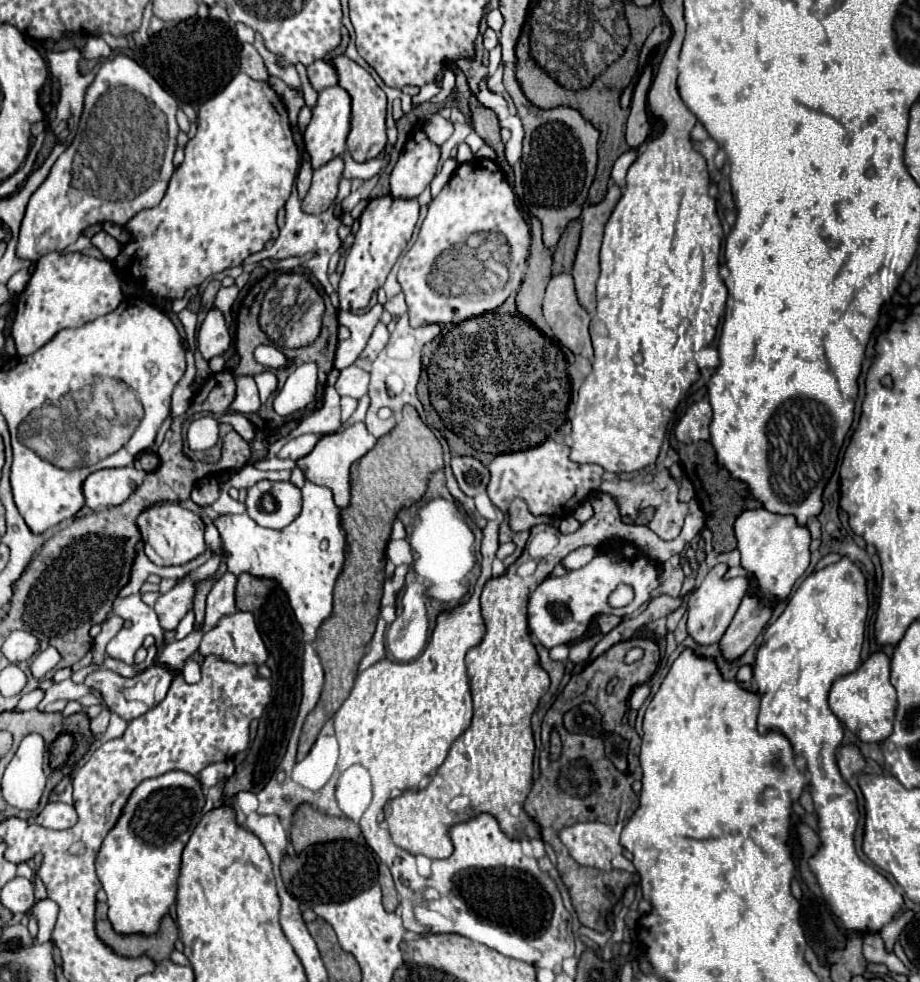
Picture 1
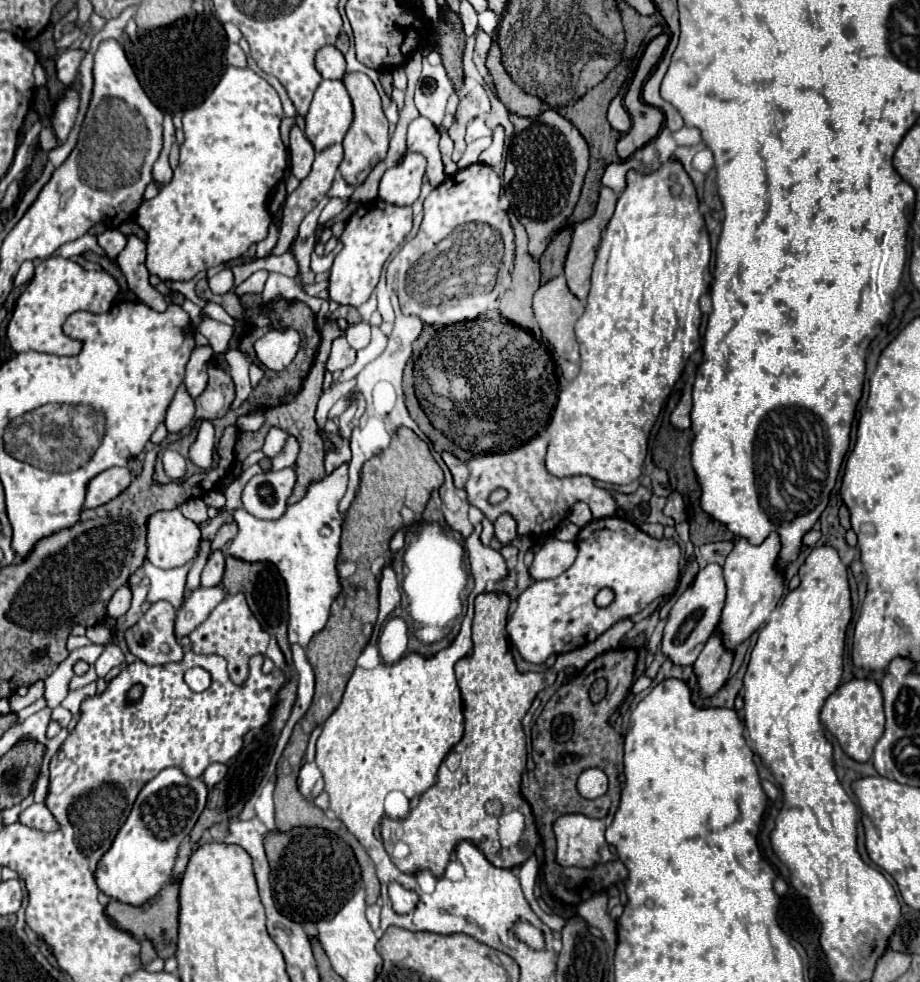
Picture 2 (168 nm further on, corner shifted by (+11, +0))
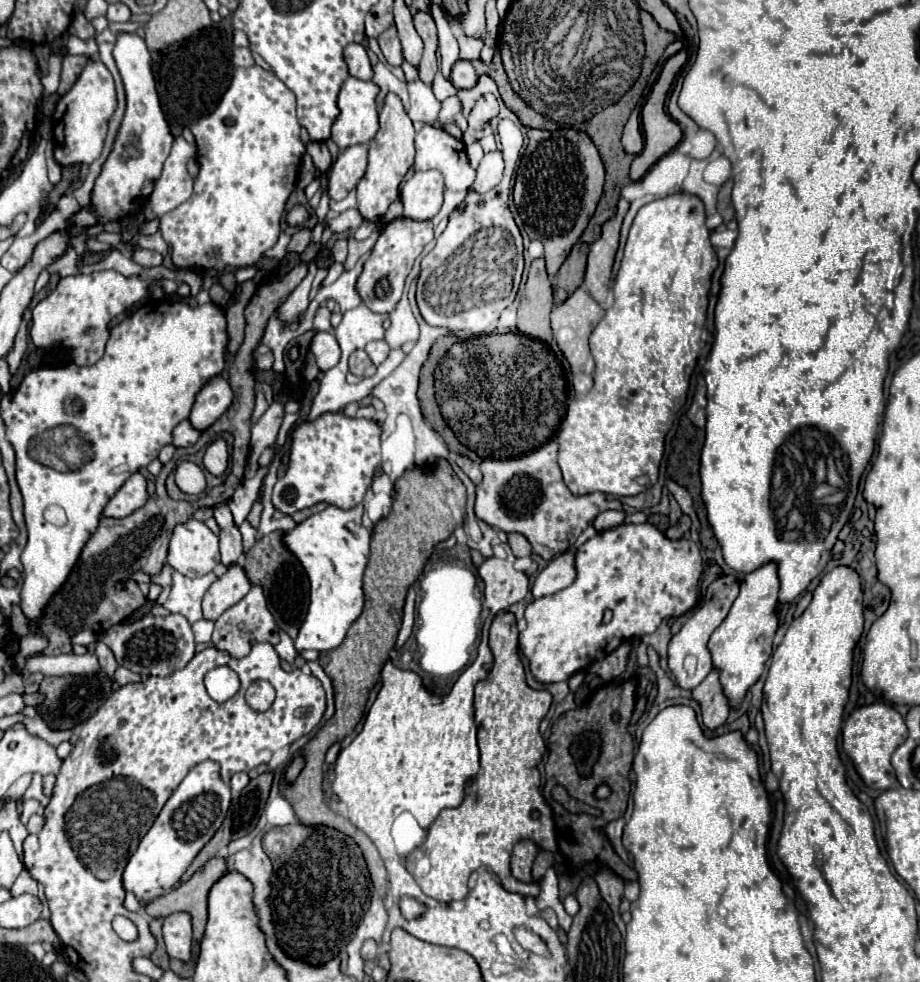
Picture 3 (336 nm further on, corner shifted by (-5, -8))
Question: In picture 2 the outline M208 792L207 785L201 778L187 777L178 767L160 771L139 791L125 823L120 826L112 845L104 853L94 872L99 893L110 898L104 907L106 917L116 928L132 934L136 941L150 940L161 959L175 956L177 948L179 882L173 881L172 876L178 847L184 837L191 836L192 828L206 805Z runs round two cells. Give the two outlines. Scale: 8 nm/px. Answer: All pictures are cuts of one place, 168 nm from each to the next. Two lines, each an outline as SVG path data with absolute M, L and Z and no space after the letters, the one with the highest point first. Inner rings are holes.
M178 767L163 769L148 781L139 791L132 804L132 810L125 823L120 826L112 845L97 864L94 876L99 893L106 895L110 900L125 902L132 906L142 906L144 902L156 897L156 894L172 881L178 847L184 837L191 836L192 828L206 805L208 792L207 785L201 778L187 777Z
M169 881L160 890L156 897L153 897L142 906L132 906L125 902L110 900L104 907L104 914L116 928L132 934L136 941L143 942L144 939L153 943L157 956L161 959L168 959L175 956L177 948L178 915L179 915L179 882Z

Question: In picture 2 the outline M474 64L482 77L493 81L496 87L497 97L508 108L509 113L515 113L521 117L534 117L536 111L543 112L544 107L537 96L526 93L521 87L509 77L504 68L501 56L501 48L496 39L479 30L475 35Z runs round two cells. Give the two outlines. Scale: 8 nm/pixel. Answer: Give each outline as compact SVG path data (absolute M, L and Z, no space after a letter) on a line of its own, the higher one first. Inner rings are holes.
M479 30L476 31L473 61L476 65L476 68L478 68L479 73L482 74L482 77L485 78L489 77L486 61L493 40L494 39L490 38L489 35L486 35L486 33L483 33Z
M494 39L486 61L489 71L489 79L496 87L497 97L508 108L509 113L515 113L521 117L534 117L536 111L543 112L544 107L537 96L526 93L521 87L509 77L508 71L504 68L501 56L501 48L497 40Z

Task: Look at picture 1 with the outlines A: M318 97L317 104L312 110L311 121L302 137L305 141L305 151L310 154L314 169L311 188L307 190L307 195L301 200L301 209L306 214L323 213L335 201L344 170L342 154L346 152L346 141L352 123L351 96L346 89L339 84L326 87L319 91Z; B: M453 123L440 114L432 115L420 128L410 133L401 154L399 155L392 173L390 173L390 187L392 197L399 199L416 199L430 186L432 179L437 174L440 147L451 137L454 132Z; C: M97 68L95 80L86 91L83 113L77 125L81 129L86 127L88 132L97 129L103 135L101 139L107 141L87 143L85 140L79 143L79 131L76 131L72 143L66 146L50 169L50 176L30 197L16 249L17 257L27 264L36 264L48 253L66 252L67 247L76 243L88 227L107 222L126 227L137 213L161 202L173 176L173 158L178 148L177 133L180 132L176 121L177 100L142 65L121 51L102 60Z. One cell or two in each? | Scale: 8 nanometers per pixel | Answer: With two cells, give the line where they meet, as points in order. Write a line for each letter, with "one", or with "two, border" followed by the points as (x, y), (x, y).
A: two, border (341, 156), (335, 156), (314, 169)
B: two, border (421, 127), (424, 135), (439, 147)
C: one

